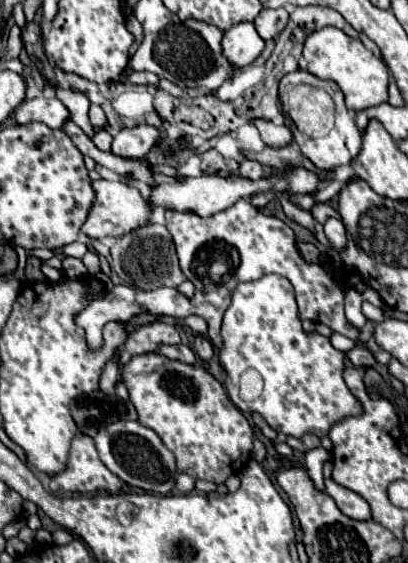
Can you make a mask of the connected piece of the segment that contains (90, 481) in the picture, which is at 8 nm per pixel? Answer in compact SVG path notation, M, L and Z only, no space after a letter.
M77 433L71 443L71 451L67 457L67 467L51 475L49 489L53 493L95 493L95 491L107 491L107 493L119 493L121 481L115 477L97 457L95 443L89 435Z

